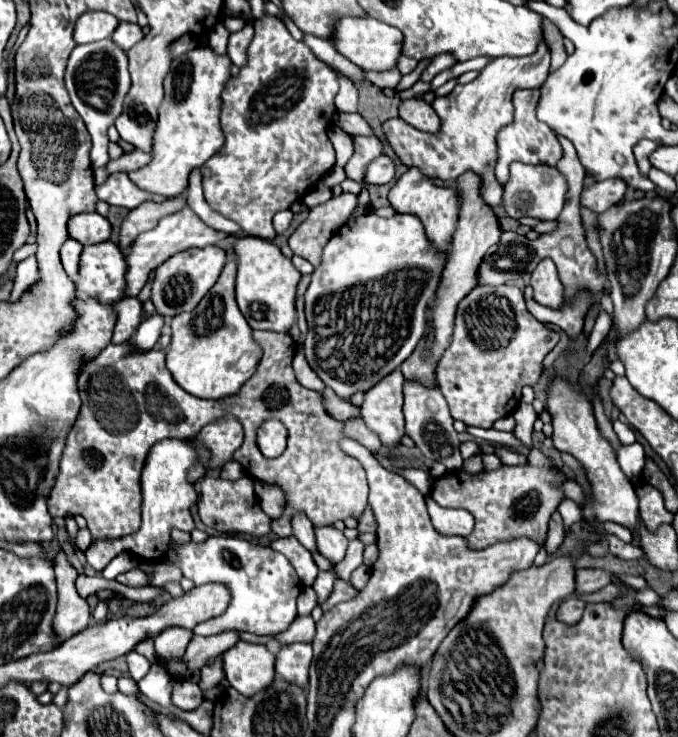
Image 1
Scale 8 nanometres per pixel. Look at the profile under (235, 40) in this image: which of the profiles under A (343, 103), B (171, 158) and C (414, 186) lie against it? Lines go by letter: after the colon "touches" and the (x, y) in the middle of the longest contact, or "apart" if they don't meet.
A: apart
B: touches (229, 57)
C: apart

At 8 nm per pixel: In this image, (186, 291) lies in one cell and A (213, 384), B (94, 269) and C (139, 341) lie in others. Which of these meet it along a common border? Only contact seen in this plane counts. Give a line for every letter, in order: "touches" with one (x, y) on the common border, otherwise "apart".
A: touches (204, 295)
B: apart
C: touches (161, 314)

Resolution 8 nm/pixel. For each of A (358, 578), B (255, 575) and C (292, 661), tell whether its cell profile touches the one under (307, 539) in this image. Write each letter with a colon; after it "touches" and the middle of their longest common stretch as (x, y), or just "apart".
A: apart
B: apart
C: apart

